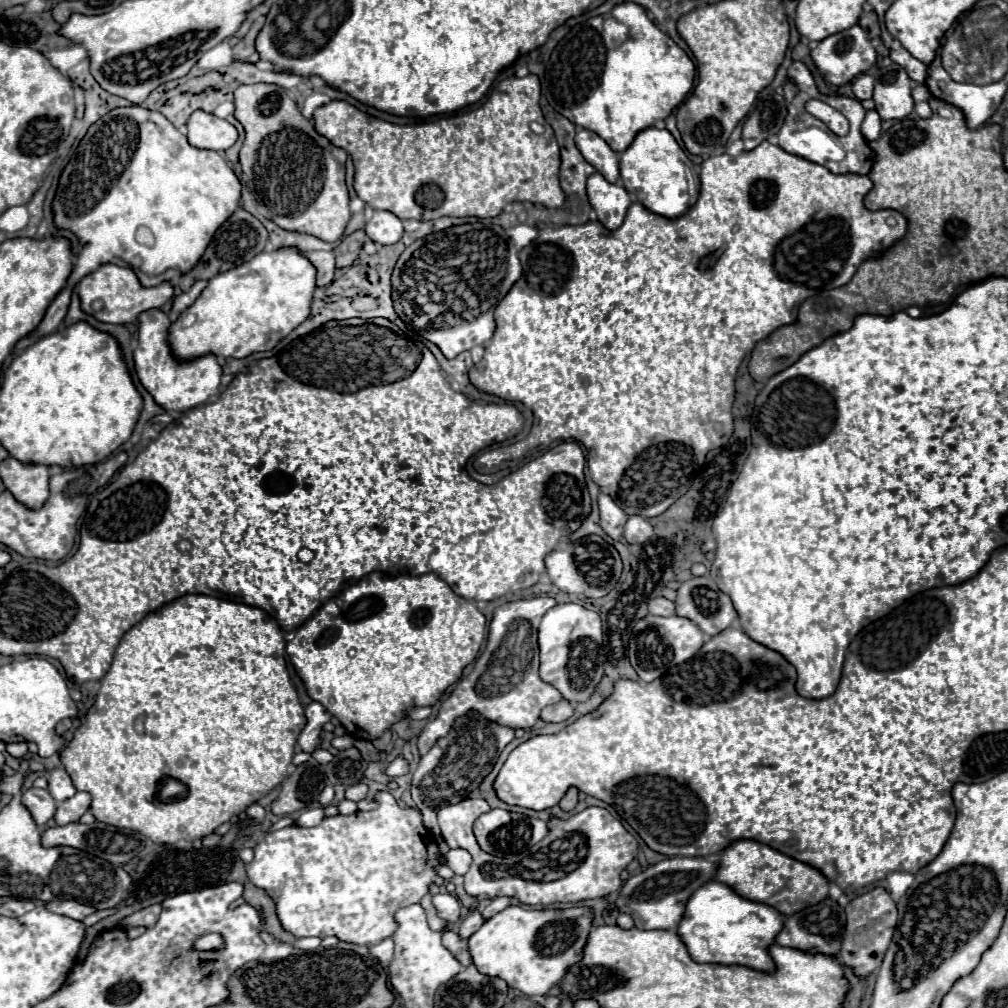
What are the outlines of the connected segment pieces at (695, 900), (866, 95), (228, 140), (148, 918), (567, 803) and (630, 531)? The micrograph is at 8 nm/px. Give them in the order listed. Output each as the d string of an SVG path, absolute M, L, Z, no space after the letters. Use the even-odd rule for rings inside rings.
M710 881L700 887L686 903L686 913L678 925L678 935L688 947L688 953L698 963L744 965L756 971L774 973L776 965L770 957L770 947L784 927L784 917L770 905L744 899L730 885Z
M860 75L854 83L852 83L852 91L856 95L856 99L864 101L864 99L872 99L872 89L874 89L874 79L870 75Z
M194 111L186 127L188 127L188 143L198 149L226 151L238 139L234 125L204 111Z
M161 904L150 905L146 909L140 909L128 917L124 917L120 921L120 925L132 929L132 927L138 927L138 925L144 925L144 927L152 927L156 921L158 921L158 915L160 915L162 910Z
M570 787L568 793L566 793L566 795L562 797L562 801L560 801L560 809L562 809L562 811L572 811L572 809L576 807L576 803L578 803L578 789Z
M638 515L636 517L630 517L628 523L626 523L626 527L624 527L624 539L630 545L634 545L634 543L644 545L644 543L650 541L652 535L654 535L652 525L646 519L638 519Z

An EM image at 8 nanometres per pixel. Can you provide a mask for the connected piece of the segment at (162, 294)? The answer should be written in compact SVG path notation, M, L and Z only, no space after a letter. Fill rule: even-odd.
M108 263L108 265L102 265L98 271L86 275L76 285L76 293L80 297L80 307L86 315L92 315L102 323L128 325L128 323L136 323L140 313L150 309L160 309L166 301L172 299L174 291L170 283L162 283L158 287L142 287L132 269Z

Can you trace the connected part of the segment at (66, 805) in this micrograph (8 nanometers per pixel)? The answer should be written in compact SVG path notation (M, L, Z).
M78 791L74 797L58 803L58 811L54 815L54 821L58 825L74 823L74 821L78 821L90 809L90 803L92 803L92 797L86 795L84 791Z

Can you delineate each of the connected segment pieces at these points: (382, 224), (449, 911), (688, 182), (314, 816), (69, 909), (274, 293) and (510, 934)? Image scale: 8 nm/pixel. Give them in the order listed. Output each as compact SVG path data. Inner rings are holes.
M374 211L372 219L364 227L366 235L378 245L394 245L402 239L402 221L390 211Z
M440 893L440 895L434 895L434 905L438 909L438 915L447 922L446 930L452 930L461 914L461 905L458 899L448 893L444 893L444 895Z
M648 127L640 131L634 143L620 155L620 175L624 189L634 195L638 203L666 219L682 217L700 195L698 171L668 129Z
M308 809L308 811L302 811L300 817L296 819L296 823L300 827L316 827L324 817L324 811L322 809Z
M55 899L48 903L48 909L54 911L54 913L60 913L60 915L78 919L78 921L82 921L84 917L88 917L90 913L96 911L94 907L90 907L86 903L80 903L80 901L74 901L74 899Z
M286 247L262 253L208 281L200 297L168 329L168 345L176 359L194 361L202 355L244 359L252 353L272 351L308 315L316 289L312 263L296 249Z
M510 905L488 919L470 939L470 955L482 975L500 977L510 989L536 997L560 983L566 967L578 961L590 931L592 911L588 907L566 909L526 909Z

